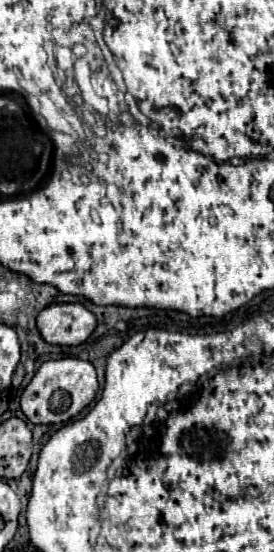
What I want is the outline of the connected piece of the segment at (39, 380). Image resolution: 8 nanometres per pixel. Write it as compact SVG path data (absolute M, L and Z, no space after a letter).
M76 358L48 360L40 366L32 382L26 386L20 400L20 408L32 424L60 424L80 414L96 398L96 392L98 392L98 380L96 380L96 370L90 362Z

